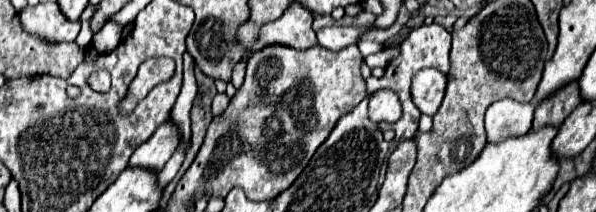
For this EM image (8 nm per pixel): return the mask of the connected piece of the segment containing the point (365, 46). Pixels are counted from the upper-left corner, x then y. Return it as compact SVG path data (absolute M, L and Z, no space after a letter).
M362 40L357 43L357 46L361 54L363 55L363 57L366 57L373 53L377 53L388 47L384 43L377 43L377 42L369 41L369 40Z

